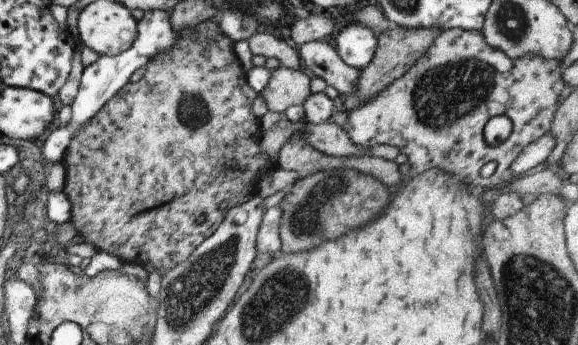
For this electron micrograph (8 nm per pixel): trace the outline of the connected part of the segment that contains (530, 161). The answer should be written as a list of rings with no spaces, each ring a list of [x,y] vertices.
[[[547,132],[545,136],[541,136],[541,138],[538,138],[521,150],[521,154],[511,164],[509,172],[515,178],[518,178],[520,174],[529,173],[539,164],[547,162],[547,158],[551,156],[553,148],[555,148],[555,138],[553,138],[551,132]]]

